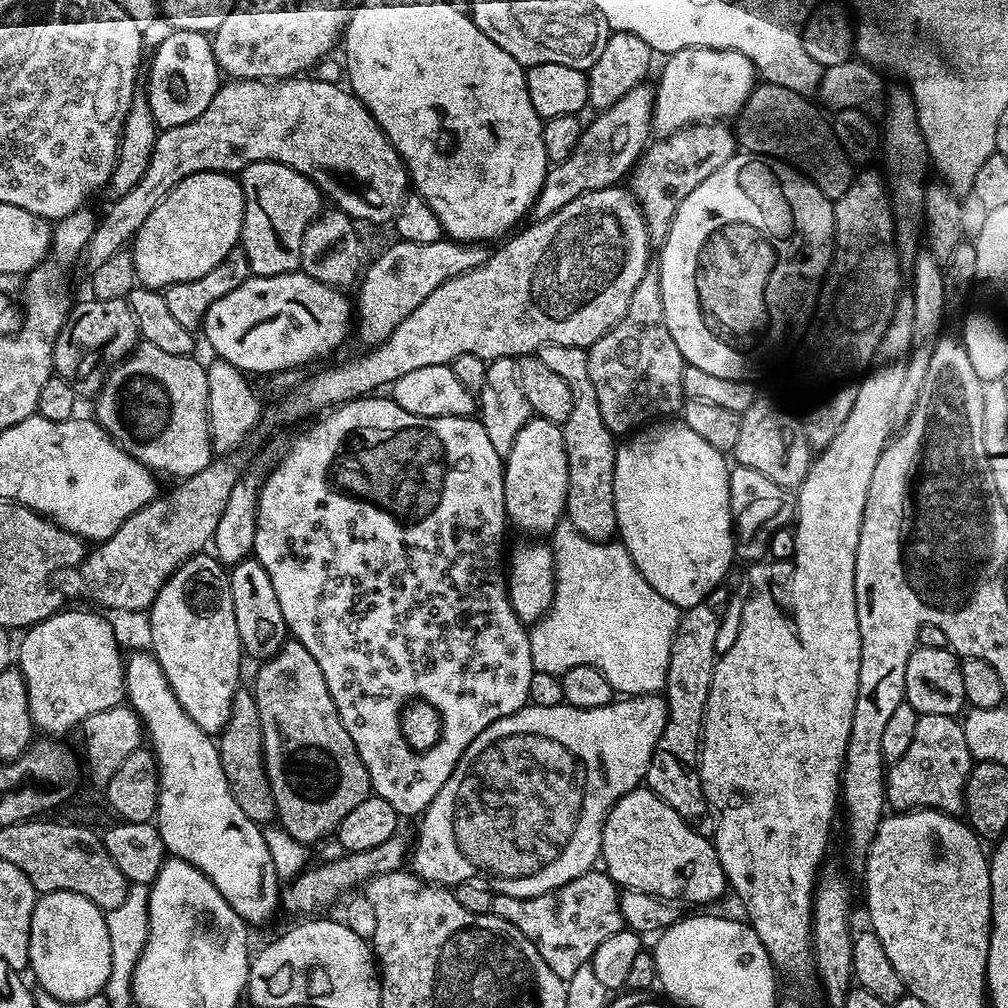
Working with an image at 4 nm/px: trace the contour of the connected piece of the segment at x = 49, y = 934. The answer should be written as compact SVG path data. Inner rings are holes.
M74 891L39 895L31 915L28 961L35 983L60 1001L83 1002L101 993L112 970L112 946L104 910Z

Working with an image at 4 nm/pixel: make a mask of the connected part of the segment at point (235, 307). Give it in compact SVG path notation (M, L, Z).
M302 271L287 272L277 276L249 275L242 286L230 290L218 302L206 310L202 323L202 333L208 339L210 347L216 351L219 359L230 362L241 372L270 372L277 374L299 369L299 364L308 364L319 356L328 356L335 348L344 344L344 339L354 328L354 304L347 300L345 293L338 288L331 288Z

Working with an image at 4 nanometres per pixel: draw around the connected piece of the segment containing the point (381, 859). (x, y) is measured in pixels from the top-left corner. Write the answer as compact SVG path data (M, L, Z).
M395 834L386 839L380 846L371 847L370 850L361 852L349 852L340 854L337 860L328 860L325 864L309 866L298 876L293 876L287 881L282 892L282 908L288 912L308 912L304 914L316 914L319 908L328 908L343 892L351 888L367 885L369 880L382 874L401 871L403 862L410 852L410 840Z

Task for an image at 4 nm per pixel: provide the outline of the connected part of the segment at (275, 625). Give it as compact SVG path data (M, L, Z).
M255 558L231 565L227 575L230 594L233 596L238 638L241 639L243 651L249 657L257 656L257 661L269 660L279 652L289 635L288 623L282 618L282 606L278 606L278 594L274 594L274 582L268 571Z

